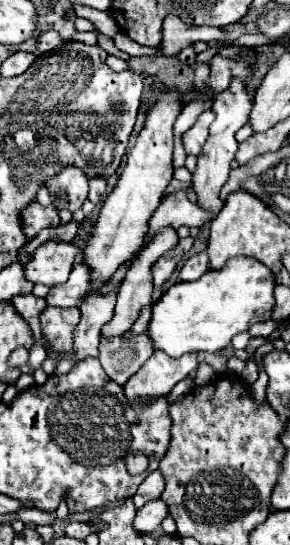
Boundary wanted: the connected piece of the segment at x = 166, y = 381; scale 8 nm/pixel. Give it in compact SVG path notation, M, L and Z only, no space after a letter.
M154 352L146 360L146 364L126 382L124 386L126 396L128 400L164 396L196 368L198 368L196 354L186 354L182 358L170 358L168 354Z

